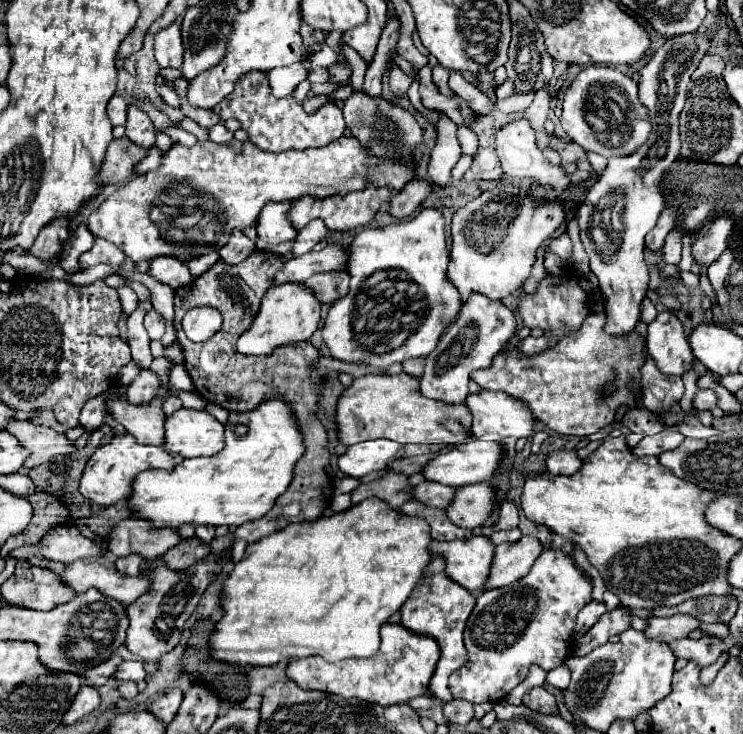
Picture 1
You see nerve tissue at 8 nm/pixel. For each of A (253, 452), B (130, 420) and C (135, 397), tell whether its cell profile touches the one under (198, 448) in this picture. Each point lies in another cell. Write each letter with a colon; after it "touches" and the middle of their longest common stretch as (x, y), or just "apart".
A: touches (214, 453)
B: touches (164, 431)
C: apart

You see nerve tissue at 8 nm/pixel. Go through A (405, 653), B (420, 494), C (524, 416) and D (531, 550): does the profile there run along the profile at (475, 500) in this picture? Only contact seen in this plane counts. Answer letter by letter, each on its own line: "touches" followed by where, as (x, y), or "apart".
A: apart
B: touches (452, 499)
C: touches (495, 492)
D: apart

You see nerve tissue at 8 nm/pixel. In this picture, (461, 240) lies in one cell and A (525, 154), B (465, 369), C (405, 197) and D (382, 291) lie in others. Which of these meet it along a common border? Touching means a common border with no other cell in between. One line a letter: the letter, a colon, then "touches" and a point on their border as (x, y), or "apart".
A: touches (518, 181)
B: touches (481, 295)
C: apart
D: touches (450, 281)

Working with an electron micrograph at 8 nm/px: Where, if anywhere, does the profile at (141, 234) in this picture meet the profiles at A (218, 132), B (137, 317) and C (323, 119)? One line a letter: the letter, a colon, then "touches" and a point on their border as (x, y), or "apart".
A: touches (219, 142)
B: apart
C: touches (292, 149)

